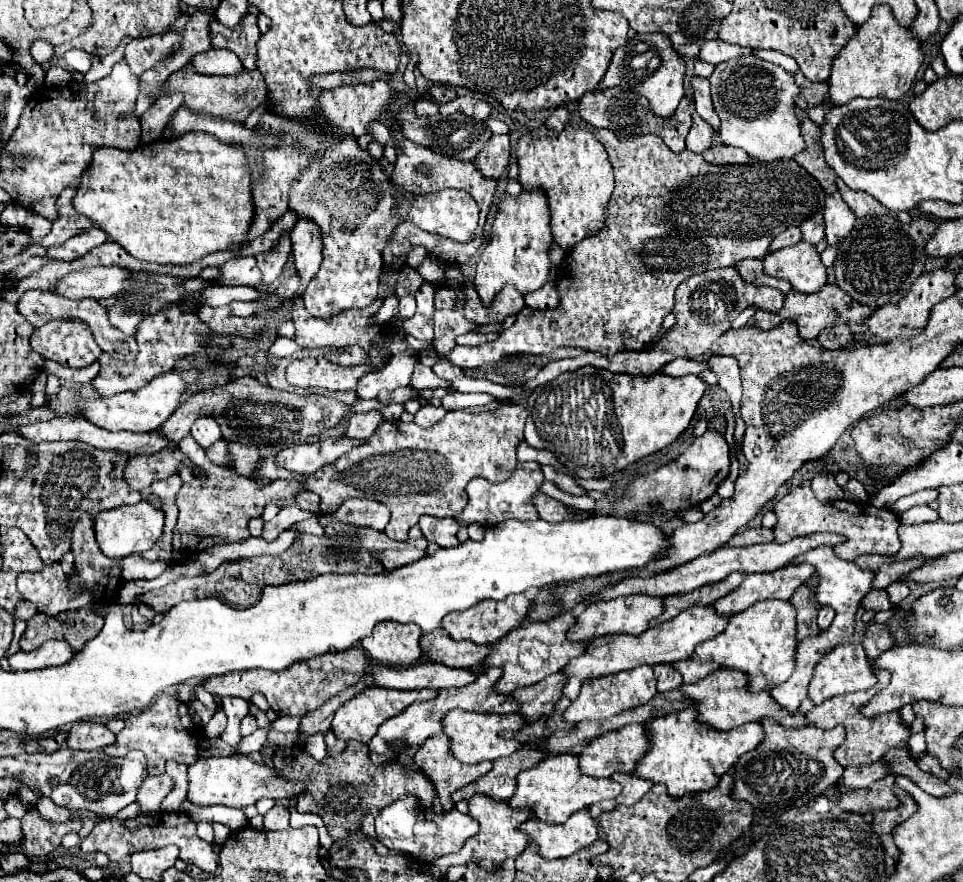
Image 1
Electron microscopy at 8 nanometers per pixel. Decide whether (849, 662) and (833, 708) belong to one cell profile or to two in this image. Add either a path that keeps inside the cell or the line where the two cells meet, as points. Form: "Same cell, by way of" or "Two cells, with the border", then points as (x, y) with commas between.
Two cells, with the border (815, 706), (821, 705), (824, 701), (836, 697), (836, 695), (864, 692), (875, 687), (877, 676), (873, 671), (874, 665)

